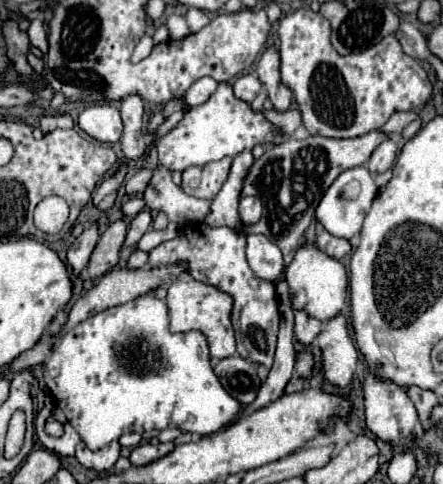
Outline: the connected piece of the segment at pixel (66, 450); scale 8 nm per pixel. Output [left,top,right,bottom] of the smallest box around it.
[39,422,81,457]

